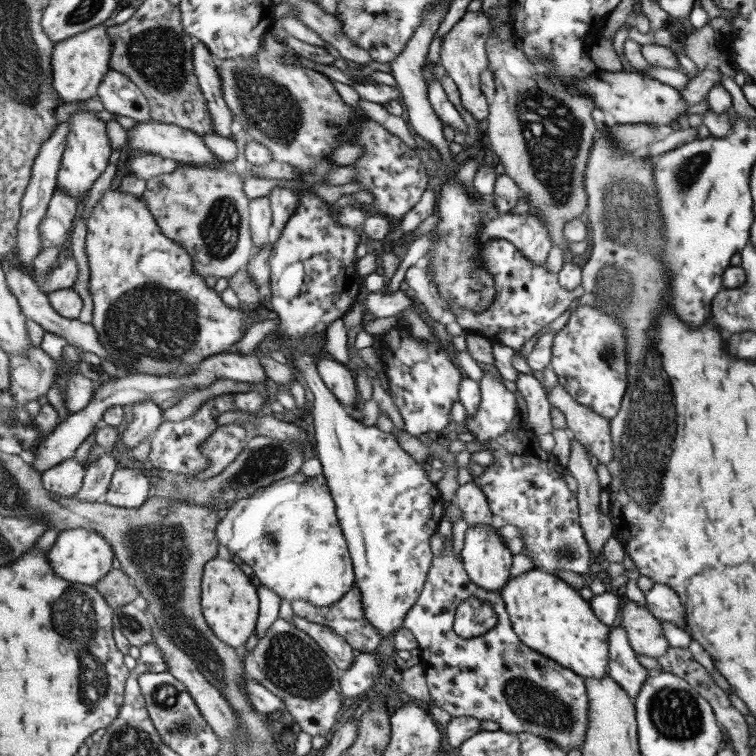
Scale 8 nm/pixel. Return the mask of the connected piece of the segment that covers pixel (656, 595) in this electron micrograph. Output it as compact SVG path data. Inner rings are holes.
M653 584L647 592L644 592L645 608L656 616L657 619L672 622L675 626L689 633L685 618L683 616L684 608L681 607L680 598L668 585Z

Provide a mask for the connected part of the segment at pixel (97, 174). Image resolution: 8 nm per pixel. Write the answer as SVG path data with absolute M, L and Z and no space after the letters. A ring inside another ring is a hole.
M81 110L71 115L71 131L67 135L67 146L59 172L58 188L69 195L83 201L87 196L87 189L92 189L96 181L104 175L109 166L109 158L113 154L113 138L107 133L107 124L101 120L95 110Z

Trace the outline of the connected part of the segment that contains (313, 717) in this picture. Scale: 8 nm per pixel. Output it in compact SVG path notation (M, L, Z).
M278 618L267 635L258 639L252 650L244 652L244 664L248 677L255 678L287 705L303 732L313 739L315 736L325 738L331 734L343 702L343 672L312 636L295 626L291 620Z

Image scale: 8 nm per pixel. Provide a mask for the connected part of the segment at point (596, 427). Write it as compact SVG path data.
M562 382L549 389L548 399L553 407L563 412L572 438L579 440L602 464L607 466L613 462L615 443L611 435L611 418L581 404Z

